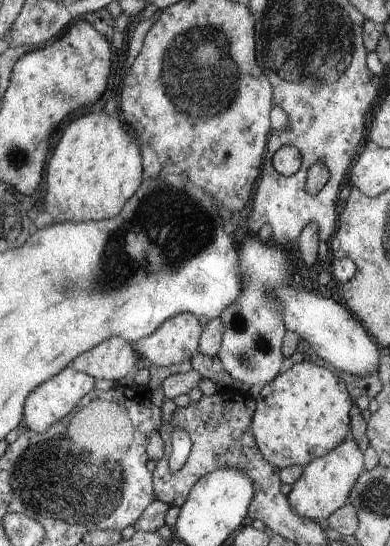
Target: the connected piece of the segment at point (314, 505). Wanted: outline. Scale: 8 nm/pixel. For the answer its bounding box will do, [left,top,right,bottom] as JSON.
[287,438,364,522]

